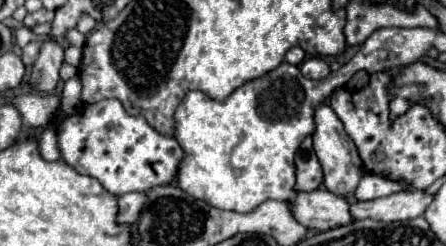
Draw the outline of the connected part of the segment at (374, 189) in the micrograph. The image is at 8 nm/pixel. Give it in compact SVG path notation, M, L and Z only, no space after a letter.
M365 174L355 190L355 198L357 200L375 200L375 198L383 198L395 192L405 190L405 182L391 182L383 176L375 176L375 174Z

